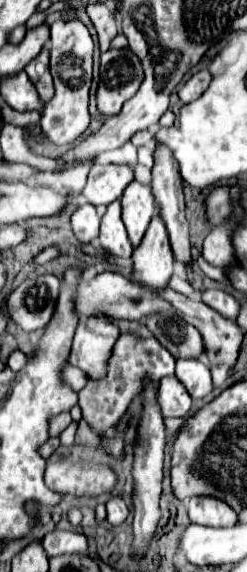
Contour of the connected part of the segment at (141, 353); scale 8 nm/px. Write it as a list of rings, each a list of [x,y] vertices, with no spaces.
[[[134,333],[120,335],[112,351],[106,377],[102,381],[88,381],[88,385],[78,393],[80,395],[78,405],[82,409],[84,421],[96,435],[102,435],[120,419],[120,415],[124,415],[132,399],[140,395],[140,387],[144,387],[144,375],[156,381],[174,375],[174,357],[152,337],[138,337]]]

